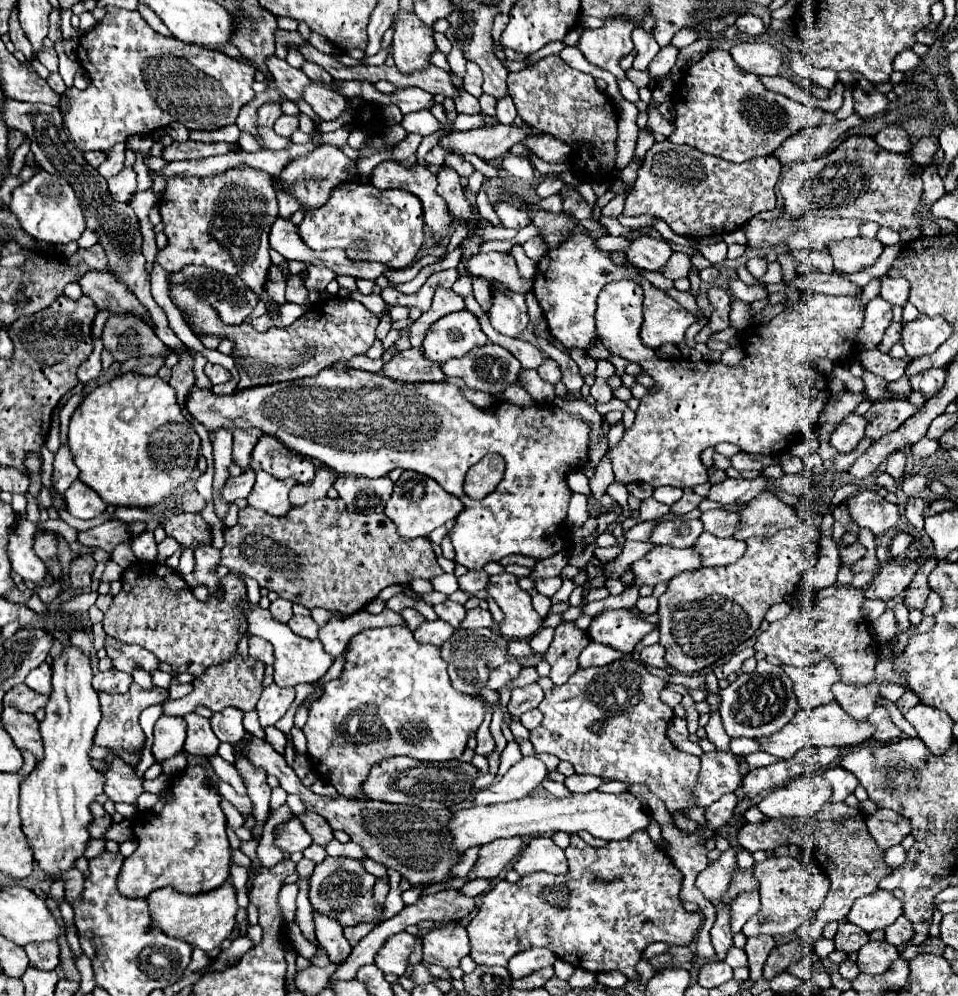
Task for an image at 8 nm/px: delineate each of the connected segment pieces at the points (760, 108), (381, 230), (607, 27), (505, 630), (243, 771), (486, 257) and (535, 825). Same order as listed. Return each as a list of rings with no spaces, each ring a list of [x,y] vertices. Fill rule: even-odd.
[[[722,49],[708,51],[702,61],[688,69],[674,101],[678,103],[676,129],[670,141],[692,145],[702,153],[734,163],[772,155],[788,137],[796,135],[806,125],[818,125],[824,117],[822,109],[766,91],[758,75],[738,69],[730,53]]]
[[[344,183],[332,191],[332,197],[326,205],[320,209],[308,211],[304,221],[298,225],[298,233],[304,239],[304,243],[310,249],[330,249],[330,247],[342,247],[348,257],[352,259],[364,259],[364,261],[380,261],[394,269],[406,269],[414,263],[418,249],[424,243],[424,217],[422,217],[422,205],[418,197],[404,193],[400,189],[382,191],[376,189],[372,183]],[[362,241],[362,249],[354,249],[352,243]]]
[[[624,17],[604,19],[602,29],[588,29],[582,33],[578,41],[578,49],[582,51],[588,63],[594,63],[596,67],[606,69],[612,75],[624,77],[620,59],[632,53],[634,49],[630,39],[632,29],[634,29],[634,23]]]
[[[502,573],[490,577],[488,593],[494,597],[504,613],[504,621],[498,625],[502,637],[524,639],[538,631],[538,627],[542,625],[542,617],[534,611],[530,595],[518,587],[514,575]]]
[[[238,749],[238,757],[236,757],[236,769],[242,777],[244,787],[248,789],[248,797],[254,803],[254,817],[256,817],[256,825],[252,829],[254,839],[260,839],[262,827],[268,819],[270,813],[270,785],[266,781],[268,773],[264,769],[254,769],[254,765],[250,765],[250,761],[246,761],[246,755],[242,749]]]
[[[478,253],[466,261],[466,273],[500,281],[512,293],[530,293],[532,279],[524,279],[512,253]]]
[[[592,791],[586,795],[568,795],[568,797],[524,797],[518,801],[486,805],[486,807],[470,807],[456,811],[450,819],[450,831],[454,837],[454,849],[464,853],[470,847],[482,847],[502,837],[536,837],[540,833],[578,833],[588,831],[594,837],[604,841],[622,841],[630,837],[634,831],[648,827],[648,813],[640,807],[640,801],[630,793],[606,795],[600,791]]]

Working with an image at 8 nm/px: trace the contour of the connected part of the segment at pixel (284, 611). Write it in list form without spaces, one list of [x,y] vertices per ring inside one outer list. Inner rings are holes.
[[[276,599],[274,603],[270,603],[270,613],[282,621],[282,623],[288,623],[290,617],[292,617],[292,601],[286,601],[286,599]]]

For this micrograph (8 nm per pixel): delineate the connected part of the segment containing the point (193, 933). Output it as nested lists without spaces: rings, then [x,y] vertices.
[[[226,879],[224,885],[212,889],[210,893],[196,893],[196,895],[178,893],[174,887],[162,887],[148,895],[148,903],[156,927],[160,927],[170,937],[180,937],[192,947],[198,947],[202,951],[212,951],[220,947],[224,939],[228,939],[228,935],[236,925],[236,913],[240,909],[236,903],[236,887],[232,879]]]

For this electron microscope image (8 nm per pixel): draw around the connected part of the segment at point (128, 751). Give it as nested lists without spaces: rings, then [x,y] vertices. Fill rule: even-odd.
[[[132,683],[126,695],[110,695],[110,693],[100,693],[100,705],[102,705],[102,721],[96,729],[94,735],[94,743],[108,749],[112,755],[120,757],[122,761],[128,761],[128,765],[138,765],[140,761],[140,751],[144,747],[146,735],[138,725],[138,717],[140,713],[156,703],[162,703],[168,699],[168,691],[162,687],[154,687],[154,689],[142,689],[140,685]]]

